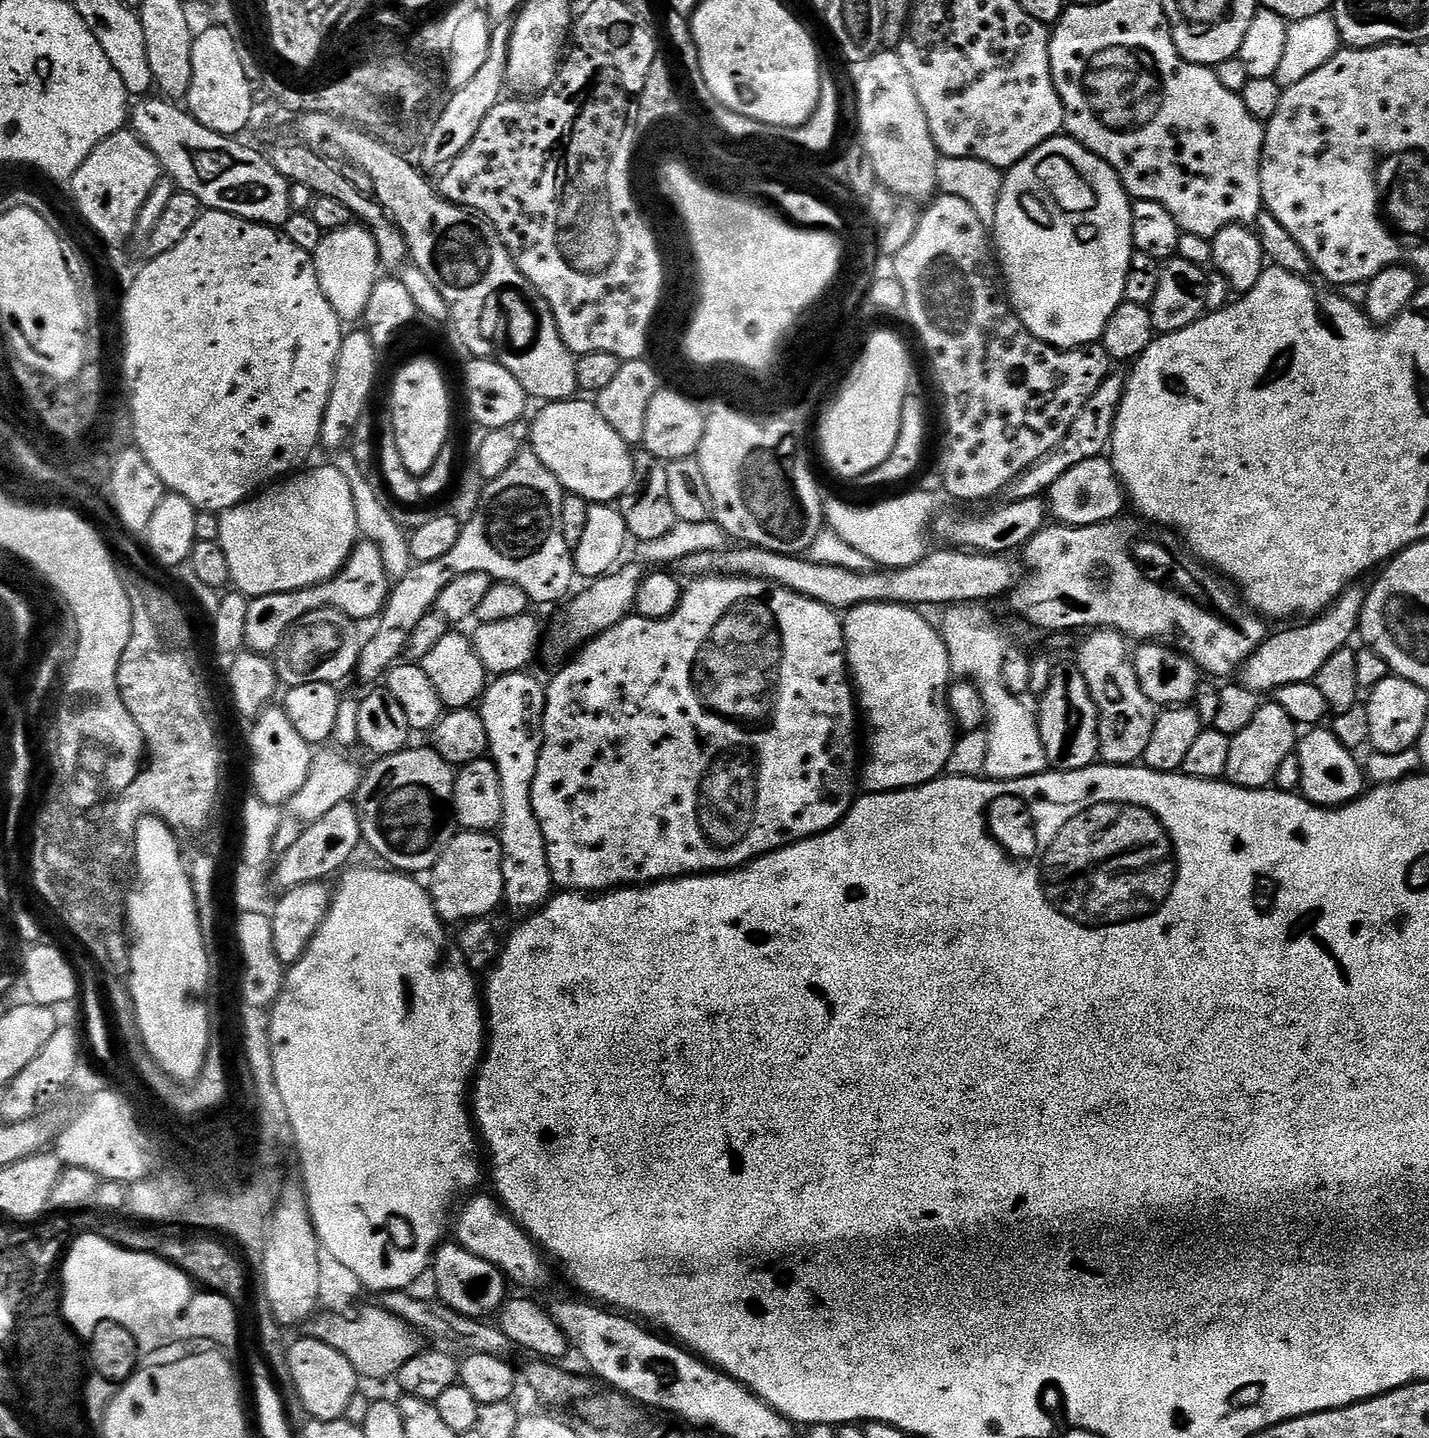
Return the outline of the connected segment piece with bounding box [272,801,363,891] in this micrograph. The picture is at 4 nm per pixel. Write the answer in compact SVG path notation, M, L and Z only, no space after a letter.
M349 801L344 802L316 822L309 823L302 831L296 843L288 850L281 853L276 870L272 872L279 885L278 888L288 891L294 886L304 885L306 882L326 880L340 866L345 867L348 861L361 847L363 836L361 834L360 816L356 812L355 805Z

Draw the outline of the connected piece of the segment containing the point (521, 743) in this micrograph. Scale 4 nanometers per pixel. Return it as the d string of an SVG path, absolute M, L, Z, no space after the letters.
M527 671L497 676L484 689L478 704L482 722L486 722L488 752L496 763L502 782L502 818L498 839L502 846L504 900L512 908L536 910L553 895L552 871L548 865L546 842L532 805L532 787L538 770L538 758L544 745L544 702L546 688Z

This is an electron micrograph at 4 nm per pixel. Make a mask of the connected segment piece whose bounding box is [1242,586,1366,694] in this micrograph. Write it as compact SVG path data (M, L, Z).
M1350 587L1336 599L1336 603L1328 611L1321 612L1311 622L1301 623L1304 624L1301 628L1288 628L1277 636L1276 633L1269 635L1264 645L1248 659L1242 669L1244 687L1261 694L1272 694L1277 688L1290 686L1294 682L1315 681L1318 670L1326 666L1330 654L1349 647L1351 640L1348 639L1357 635L1365 595L1363 587Z

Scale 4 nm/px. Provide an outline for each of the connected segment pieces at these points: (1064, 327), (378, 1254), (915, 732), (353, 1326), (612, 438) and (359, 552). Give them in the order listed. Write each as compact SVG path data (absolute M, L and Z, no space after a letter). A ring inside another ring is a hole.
M1067 134L1053 136L1007 169L998 198L994 256L1012 310L1030 334L1055 348L1067 349L1082 348L1103 337L1106 322L1125 303L1126 270L1130 270L1134 251L1132 205L1120 175Z
M379 866L380 868L352 868L349 867L344 877L340 880L340 889L335 889L332 904L328 908L328 914L321 922L316 936L309 942L308 948L305 949L304 955L291 967L287 969L284 978L284 989L280 992L280 997L276 999L275 1004L270 1009L271 1020L269 1022L269 1036L272 1043L273 1060L274 1060L274 1082L278 1086L279 1093L282 1094L282 1100L286 1104L286 1111L289 1114L289 1126L292 1128L291 1139L296 1139L296 1148L300 1151L300 1168L304 1171L304 1181L302 1187L306 1193L308 1202L308 1212L312 1216L312 1221L316 1227L316 1234L320 1237L320 1242L323 1251L334 1254L334 1258L338 1258L338 1262L342 1262L342 1266L347 1266L350 1270L354 1270L354 1274L358 1274L360 1279L361 1289L377 1294L385 1292L397 1292L407 1289L408 1284L412 1284L420 1275L427 1273L432 1267L432 1261L436 1255L437 1248L440 1247L445 1239L444 1231L449 1231L450 1217L453 1215L454 1209L457 1207L458 1201L461 1198L467 1197L469 1194L475 1193L476 1188L480 1184L480 1156L482 1160L482 1141L478 1135L478 1129L474 1123L473 1113L470 1111L470 1089L473 1087L476 1074L480 1071L480 1062L484 1058L486 1051L486 1009L482 1003L482 992L478 987L477 977L474 975L468 963L462 958L462 950L457 946L455 939L446 929L445 921L441 920L436 912L436 907L432 904L432 898L427 887L424 888L419 884L419 879L413 878L411 875L389 870L387 867Z
M860 604L857 608L849 608L847 609L846 615L843 617L842 623L844 625L844 651L848 657L848 666L850 669L850 679L854 685L855 695L858 697L858 708L862 713L862 720L868 723L868 757L863 757L862 760L862 784L864 780L864 784L869 793L873 792L898 792L901 788L917 788L919 784L929 784L931 780L937 779L946 769L948 759L951 756L951 752L954 750L956 746L956 741L958 739L957 729L954 727L954 721L952 718L952 711L948 708L948 690L950 687L950 681L953 679L952 675L952 667L950 666L950 662L948 661L948 651L946 650L946 646L944 645L944 639L940 636L937 625L935 623L931 624L930 621L927 620L926 617L923 616L923 611L917 610L915 607L906 605L906 604Z
M360 1308L356 1316L342 1316L346 1314L317 1315L311 1321L311 1335L315 1339L326 1342L338 1350L338 1354L345 1356L354 1366L357 1377L368 1380L384 1380L395 1377L398 1370L410 1358L414 1358L421 1351L421 1337L415 1328L401 1316L394 1316L387 1308ZM317 1319L317 1320L316 1320ZM316 1320L316 1321L315 1321Z
M573 398L570 400L558 400L548 402L536 416L536 421L530 424L530 448L536 453L536 457L558 478L565 493L581 496L583 500L592 504L612 504L619 501L620 495L630 486L632 477L633 449L622 438L618 438L616 431L610 427L610 422L602 418L602 414L595 403L588 398Z
M367 542L357 543L352 549L352 556L344 563L336 575L323 584L313 584L310 588L299 588L296 592L279 592L255 597L248 605L246 614L246 638L244 643L247 651L257 654L272 654L282 642L282 638L298 618L310 614L314 610L333 608L346 614L352 620L363 622L379 617L388 602L390 577L382 562L382 554L378 546Z

